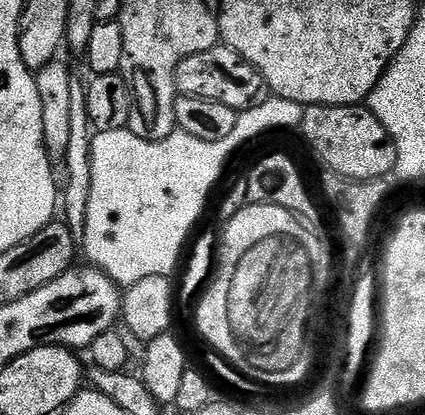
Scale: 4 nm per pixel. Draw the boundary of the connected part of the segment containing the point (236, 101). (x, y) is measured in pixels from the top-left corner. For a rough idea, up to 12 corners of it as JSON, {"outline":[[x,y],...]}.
{"outline":[[223,45],[183,59],[180,95],[249,111],[263,77]]}

